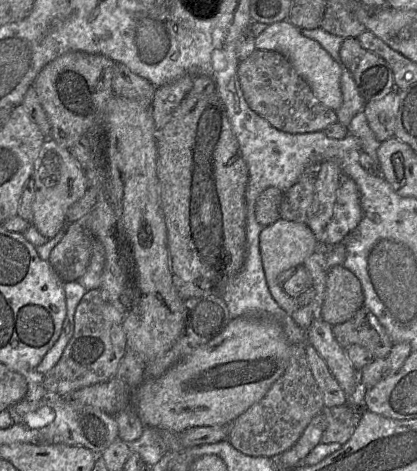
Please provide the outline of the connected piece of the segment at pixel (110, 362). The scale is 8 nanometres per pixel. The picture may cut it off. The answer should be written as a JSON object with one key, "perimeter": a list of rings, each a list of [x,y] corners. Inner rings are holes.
{"perimeter":[[[99,288],[86,291],[74,314],[74,332],[59,361],[42,376],[50,395],[70,396],[74,391],[114,377],[126,350],[121,317],[102,297]]]}

